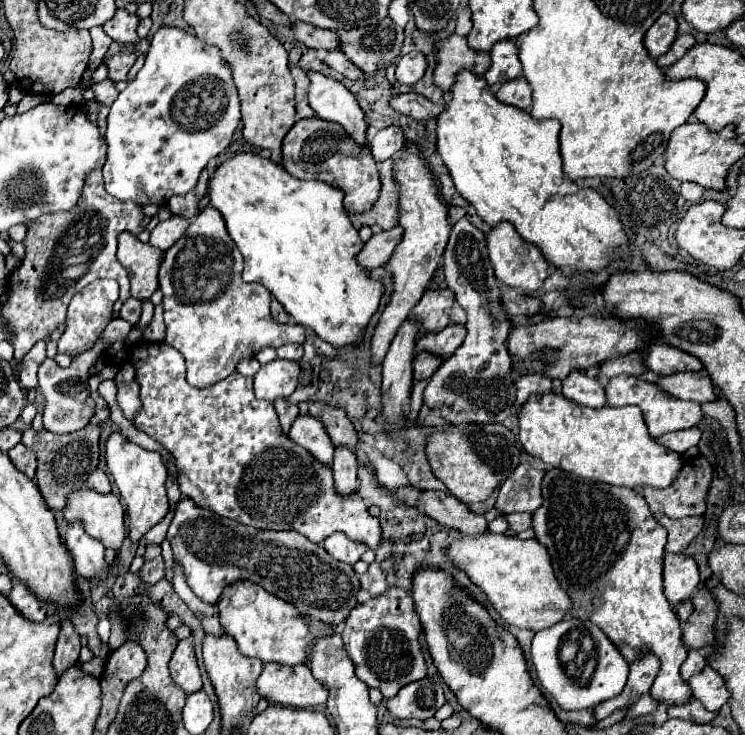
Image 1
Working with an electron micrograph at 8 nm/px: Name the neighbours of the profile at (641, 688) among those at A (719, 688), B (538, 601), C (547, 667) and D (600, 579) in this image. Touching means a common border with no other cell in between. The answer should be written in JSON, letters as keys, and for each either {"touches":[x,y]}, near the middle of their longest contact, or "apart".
{"A":"apart","B":"apart","C":{"touches":[619,692]},"D":{"touches":[656,671]}}

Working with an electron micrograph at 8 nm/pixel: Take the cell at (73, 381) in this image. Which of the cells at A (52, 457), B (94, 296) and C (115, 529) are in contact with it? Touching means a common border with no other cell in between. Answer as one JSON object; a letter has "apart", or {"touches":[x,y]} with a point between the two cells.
{"A":{"touches":[66,433]},"B":{"touches":[95,340]},"C":"apart"}

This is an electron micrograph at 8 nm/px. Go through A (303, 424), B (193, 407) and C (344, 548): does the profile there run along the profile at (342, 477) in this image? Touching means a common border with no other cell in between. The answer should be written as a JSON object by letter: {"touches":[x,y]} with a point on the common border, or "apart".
{"A":{"touches":[333,457]},"B":{"touches":[334,486]},"C":"apart"}

